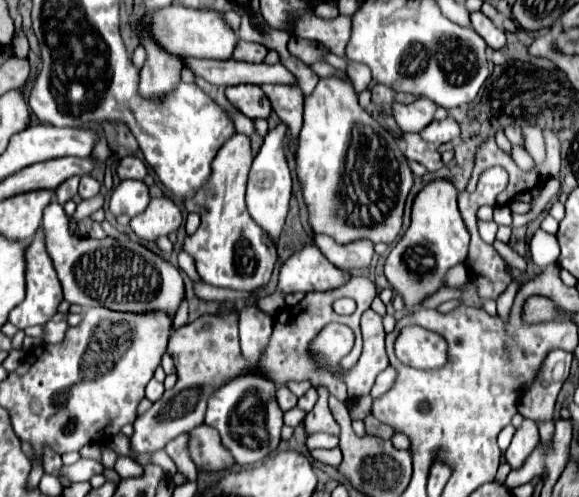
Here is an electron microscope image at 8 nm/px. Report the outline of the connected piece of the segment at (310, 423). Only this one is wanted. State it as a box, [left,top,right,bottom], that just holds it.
[304,391,340,435]

